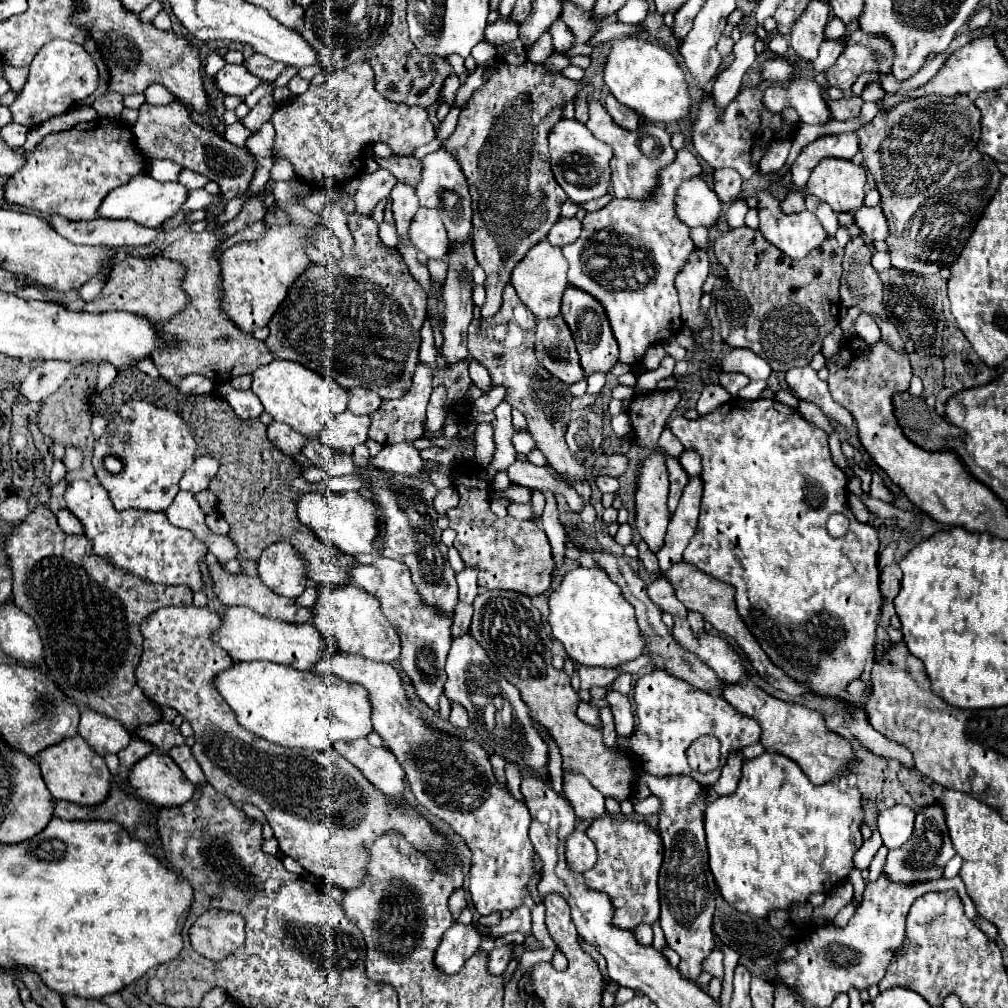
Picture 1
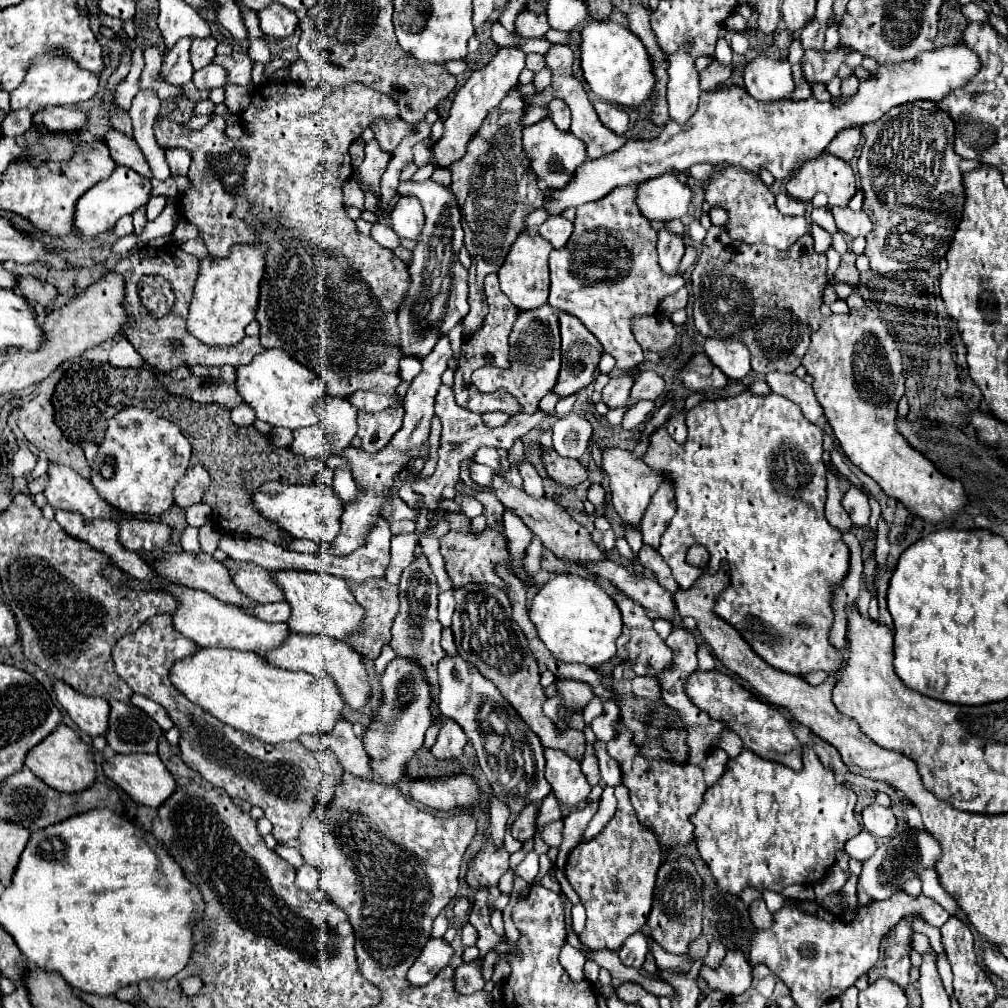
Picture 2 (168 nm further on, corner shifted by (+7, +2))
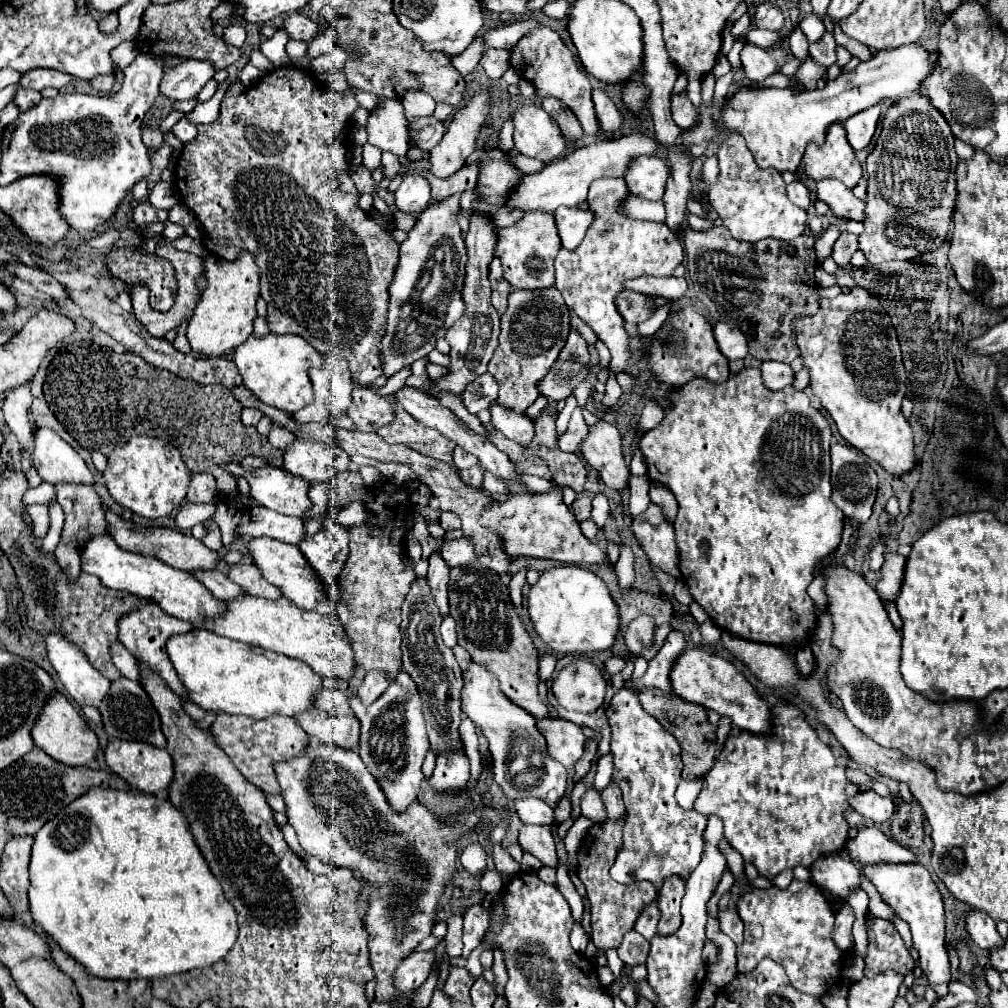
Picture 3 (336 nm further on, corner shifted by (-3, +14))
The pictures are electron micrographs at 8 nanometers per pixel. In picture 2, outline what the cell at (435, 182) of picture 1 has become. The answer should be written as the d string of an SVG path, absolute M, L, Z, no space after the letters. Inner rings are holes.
M431 178L425 182L401 182L397 188L399 194L413 194L425 214L425 226L421 238L417 238L407 270L411 276L411 286L407 290L405 302L399 306L397 322L401 330L401 352L403 356L425 358L429 350L437 344L437 338L445 336L453 326L457 326L469 312L467 304L467 270L459 262L459 248L463 246L463 228L461 214L453 192Z

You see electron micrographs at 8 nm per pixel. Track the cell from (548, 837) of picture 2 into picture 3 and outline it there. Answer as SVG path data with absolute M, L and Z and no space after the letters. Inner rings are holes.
M521 798L515 800L515 810L523 824L539 824L539 826L551 826L555 822L553 808L547 806L543 800L535 798Z

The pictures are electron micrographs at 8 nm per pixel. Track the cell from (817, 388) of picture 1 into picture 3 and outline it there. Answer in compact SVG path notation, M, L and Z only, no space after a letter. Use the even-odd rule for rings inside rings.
M773 360L761 364L761 374L763 374L763 382L771 390L781 390L781 388L793 384L793 380L795 380L795 372L789 364L773 362Z

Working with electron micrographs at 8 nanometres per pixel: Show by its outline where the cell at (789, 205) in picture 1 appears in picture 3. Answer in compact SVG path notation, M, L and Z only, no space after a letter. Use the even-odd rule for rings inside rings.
M795 180L795 182L791 182L791 184L787 186L787 196L789 196L789 200L791 200L795 206L799 206L799 208L803 208L803 210L807 210L807 208L811 206L811 194L809 194L807 186L805 186L803 182L799 182L799 180Z

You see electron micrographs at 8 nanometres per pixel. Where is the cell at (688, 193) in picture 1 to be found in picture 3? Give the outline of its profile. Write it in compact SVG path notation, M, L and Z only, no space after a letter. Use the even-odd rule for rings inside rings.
M639 158L639 162L631 166L631 174L627 174L625 182L635 196L647 200L663 200L669 176L671 170L661 158Z

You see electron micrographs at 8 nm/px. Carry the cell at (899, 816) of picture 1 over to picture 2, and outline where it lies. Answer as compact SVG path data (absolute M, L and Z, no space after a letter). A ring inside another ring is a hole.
M879 804L865 806L861 810L861 820L863 820L863 826L869 830L869 834L873 834L877 838L891 836L895 832L895 826L897 826L893 810L879 806Z

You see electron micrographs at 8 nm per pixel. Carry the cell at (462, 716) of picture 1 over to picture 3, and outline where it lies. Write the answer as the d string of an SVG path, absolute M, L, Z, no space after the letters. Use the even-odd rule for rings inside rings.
M465 746L451 752L443 752L437 758L437 766L431 776L431 786L439 792L457 792L461 790L471 778L469 758L465 754Z

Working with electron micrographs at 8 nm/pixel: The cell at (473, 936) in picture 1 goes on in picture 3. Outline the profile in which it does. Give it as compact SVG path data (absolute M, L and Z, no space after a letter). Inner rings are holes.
M433 950L427 952L411 952L407 960L401 962L401 966L395 972L395 986L399 992L403 992L405 998L411 996L415 988L419 988L435 968L437 956Z

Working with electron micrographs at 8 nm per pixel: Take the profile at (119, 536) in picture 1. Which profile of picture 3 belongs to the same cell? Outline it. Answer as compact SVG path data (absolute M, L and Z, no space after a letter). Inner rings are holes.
M39 428L33 436L33 466L39 476L49 484L87 484L95 486L93 474L83 458L53 430Z

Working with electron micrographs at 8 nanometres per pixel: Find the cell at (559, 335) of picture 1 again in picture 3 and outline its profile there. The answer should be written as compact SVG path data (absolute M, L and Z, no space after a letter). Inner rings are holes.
M511 290L507 314L501 318L499 346L487 366L487 372L499 382L497 402L501 406L519 414L527 412L527 408L539 398L539 382L559 358L569 330L569 310L559 290Z

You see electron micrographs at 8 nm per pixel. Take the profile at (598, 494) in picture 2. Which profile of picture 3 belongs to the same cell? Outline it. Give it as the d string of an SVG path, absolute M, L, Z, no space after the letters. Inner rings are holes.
M597 494L597 496L593 498L591 518L595 520L595 524L597 524L599 528L603 528L607 516L609 516L609 502L607 502L607 496L605 496L605 494Z

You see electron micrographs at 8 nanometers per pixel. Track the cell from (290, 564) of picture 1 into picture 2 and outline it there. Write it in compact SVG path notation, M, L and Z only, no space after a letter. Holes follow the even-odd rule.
M245 564L241 570L237 570L233 582L241 594L257 604L283 602L283 592L271 582L271 572L257 564Z

